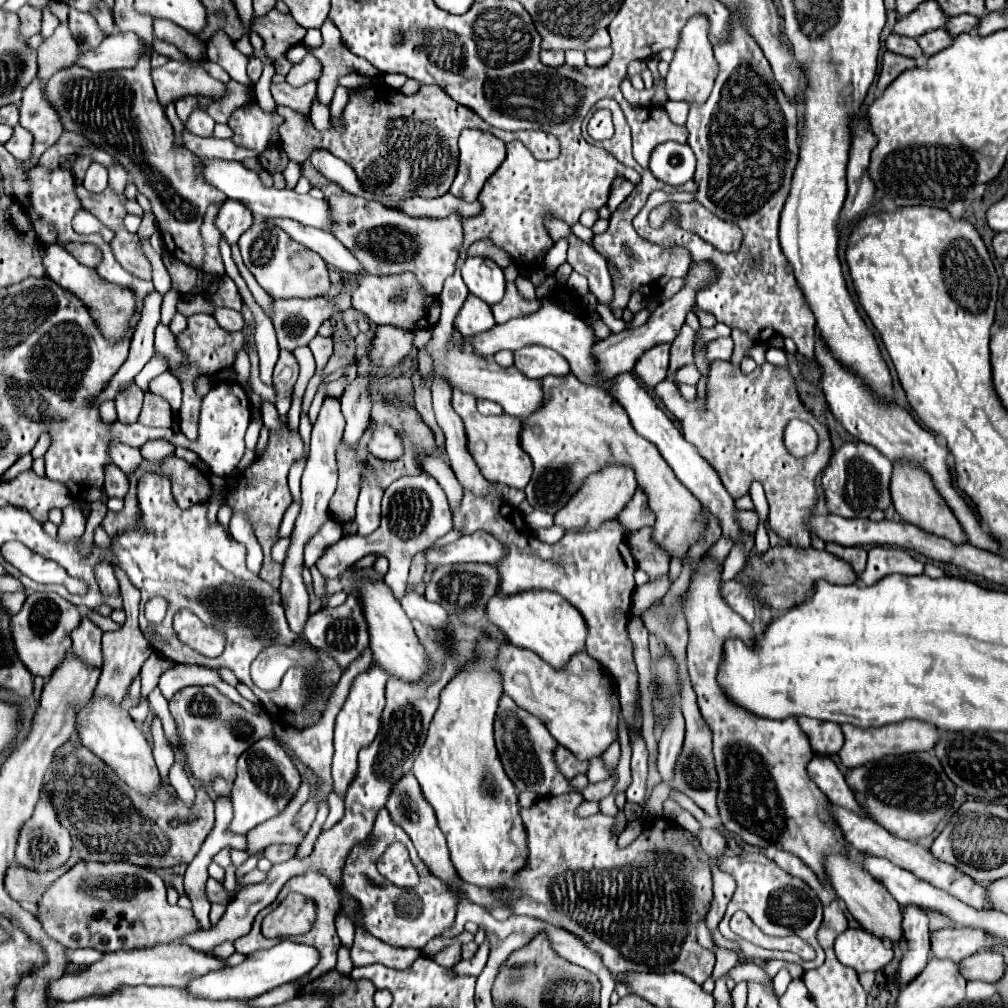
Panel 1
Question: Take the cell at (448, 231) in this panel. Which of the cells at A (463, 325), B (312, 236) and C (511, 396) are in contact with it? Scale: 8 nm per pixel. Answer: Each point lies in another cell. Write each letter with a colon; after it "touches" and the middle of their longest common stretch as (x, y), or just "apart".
A: apart
B: touches (349, 251)
C: touches (444, 282)

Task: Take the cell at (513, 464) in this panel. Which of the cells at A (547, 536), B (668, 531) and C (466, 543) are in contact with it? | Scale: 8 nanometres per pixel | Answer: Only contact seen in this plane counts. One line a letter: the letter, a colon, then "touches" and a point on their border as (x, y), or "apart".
A: apart
B: touches (526, 452)
C: apart

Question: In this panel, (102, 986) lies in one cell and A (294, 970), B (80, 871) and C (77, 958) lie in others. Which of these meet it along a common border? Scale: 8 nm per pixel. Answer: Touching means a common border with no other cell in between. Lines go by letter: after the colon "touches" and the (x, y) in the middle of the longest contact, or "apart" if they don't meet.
A: touches (203, 975)
B: touches (138, 947)
C: touches (95, 961)

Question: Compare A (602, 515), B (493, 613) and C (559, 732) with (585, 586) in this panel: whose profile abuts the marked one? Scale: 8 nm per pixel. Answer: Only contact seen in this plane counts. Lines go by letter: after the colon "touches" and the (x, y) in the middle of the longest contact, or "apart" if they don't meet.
A: touches (590, 527)
B: touches (564, 598)
C: touches (607, 675)

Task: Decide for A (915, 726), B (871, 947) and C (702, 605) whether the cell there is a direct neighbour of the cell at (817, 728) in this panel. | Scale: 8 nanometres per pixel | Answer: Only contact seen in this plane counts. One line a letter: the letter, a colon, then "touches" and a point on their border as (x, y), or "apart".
A: touches (844, 738)
B: apart
C: touches (805, 735)

